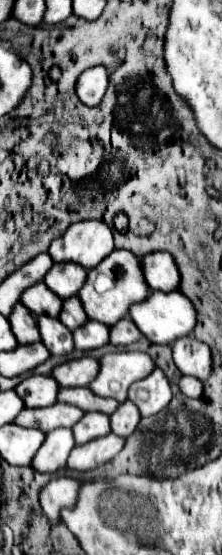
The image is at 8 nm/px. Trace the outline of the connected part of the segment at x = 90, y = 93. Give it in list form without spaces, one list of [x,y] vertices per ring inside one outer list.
[[[97,65],[97,67],[91,67],[81,73],[81,77],[77,79],[77,85],[75,85],[75,93],[81,103],[95,107],[103,99],[107,83],[109,83],[107,69]]]

